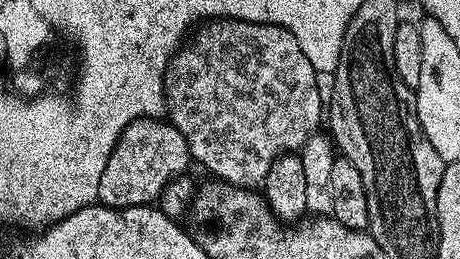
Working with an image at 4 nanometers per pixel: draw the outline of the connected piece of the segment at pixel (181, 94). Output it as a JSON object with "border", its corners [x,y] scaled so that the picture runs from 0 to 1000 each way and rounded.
{"border":[[[483,69],[446,81],[433,112],[393,174],[391,189],[376,208],[374,228],[365,236],[365,270],[357,282],[357,367],[365,378],[363,452],[374,486],[387,494],[387,510],[396,510],[396,525],[404,525],[404,556],[409,583],[417,591],[420,629],[437,625],[461,668],[454,676],[467,680],[476,699],[496,703],[502,718],[563,722],[580,668],[587,664],[600,610],[624,598],[628,587],[650,583],[670,533],[698,498],[700,378],[696,394],[693,317],[698,305],[691,297],[687,266],[674,247],[674,232],[665,232],[665,201],[657,201],[643,143],[620,100],[589,100],[567,85],[524,85],[517,69]]]}

